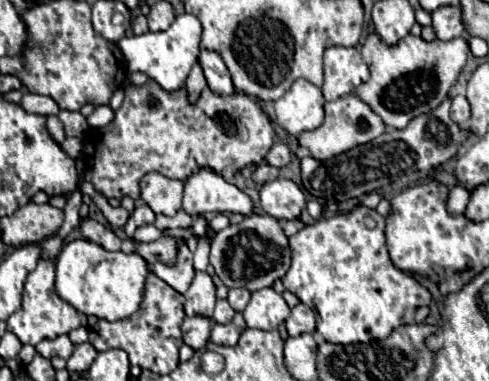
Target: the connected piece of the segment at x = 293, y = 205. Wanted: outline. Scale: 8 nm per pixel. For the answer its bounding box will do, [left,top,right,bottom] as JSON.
[259,178,305,220]

